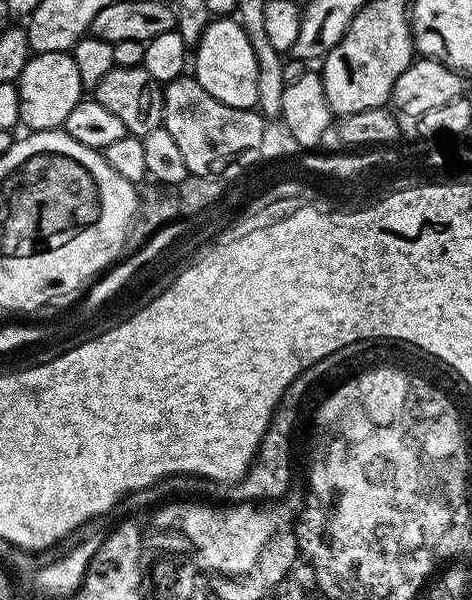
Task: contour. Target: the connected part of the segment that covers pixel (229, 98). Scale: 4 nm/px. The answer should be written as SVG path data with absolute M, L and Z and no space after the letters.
M213 19L201 33L201 40L195 46L197 58L192 58L191 69L195 74L195 79L204 87L209 94L219 103L227 103L231 107L240 109L252 109L257 105L256 97L256 59L255 51L252 50L248 35L237 19Z

